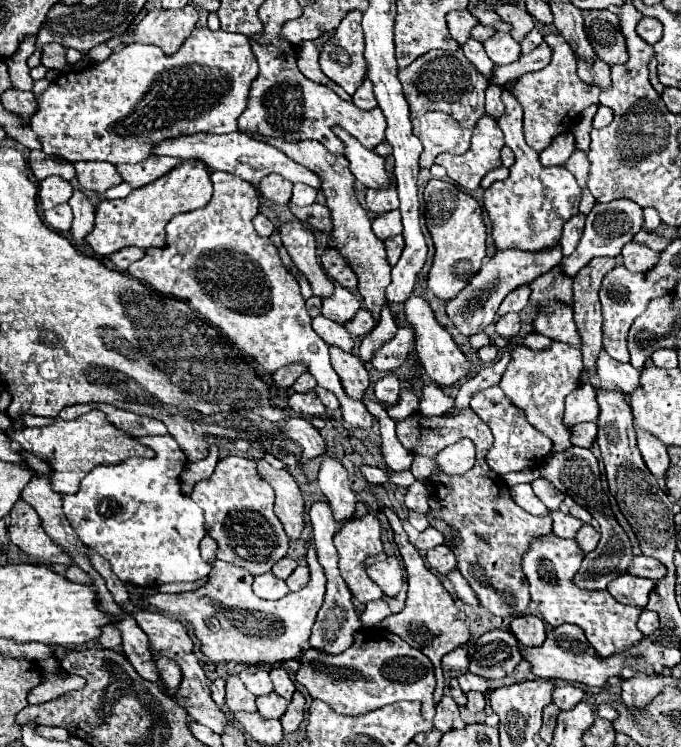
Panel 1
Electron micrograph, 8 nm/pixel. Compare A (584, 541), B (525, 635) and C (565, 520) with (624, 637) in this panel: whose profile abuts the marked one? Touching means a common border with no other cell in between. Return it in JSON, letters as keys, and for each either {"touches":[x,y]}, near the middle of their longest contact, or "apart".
{"A":{"touches":[577,547]},"B":{"touches":[539,616]},"C":{"touches":[562,537]}}

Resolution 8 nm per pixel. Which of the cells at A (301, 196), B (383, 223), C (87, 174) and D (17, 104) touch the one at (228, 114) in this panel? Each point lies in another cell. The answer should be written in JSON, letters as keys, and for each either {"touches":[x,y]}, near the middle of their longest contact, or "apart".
{"A":"apart","B":"apart","C":{"touches":[95,161]},"D":{"touches":[36,110]}}

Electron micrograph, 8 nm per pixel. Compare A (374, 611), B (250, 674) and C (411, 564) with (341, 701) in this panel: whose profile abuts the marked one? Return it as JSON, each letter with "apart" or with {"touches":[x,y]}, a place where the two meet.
{"A":{"touches":[370,627]},"B":"apart","C":{"touches":[408,643]}}

